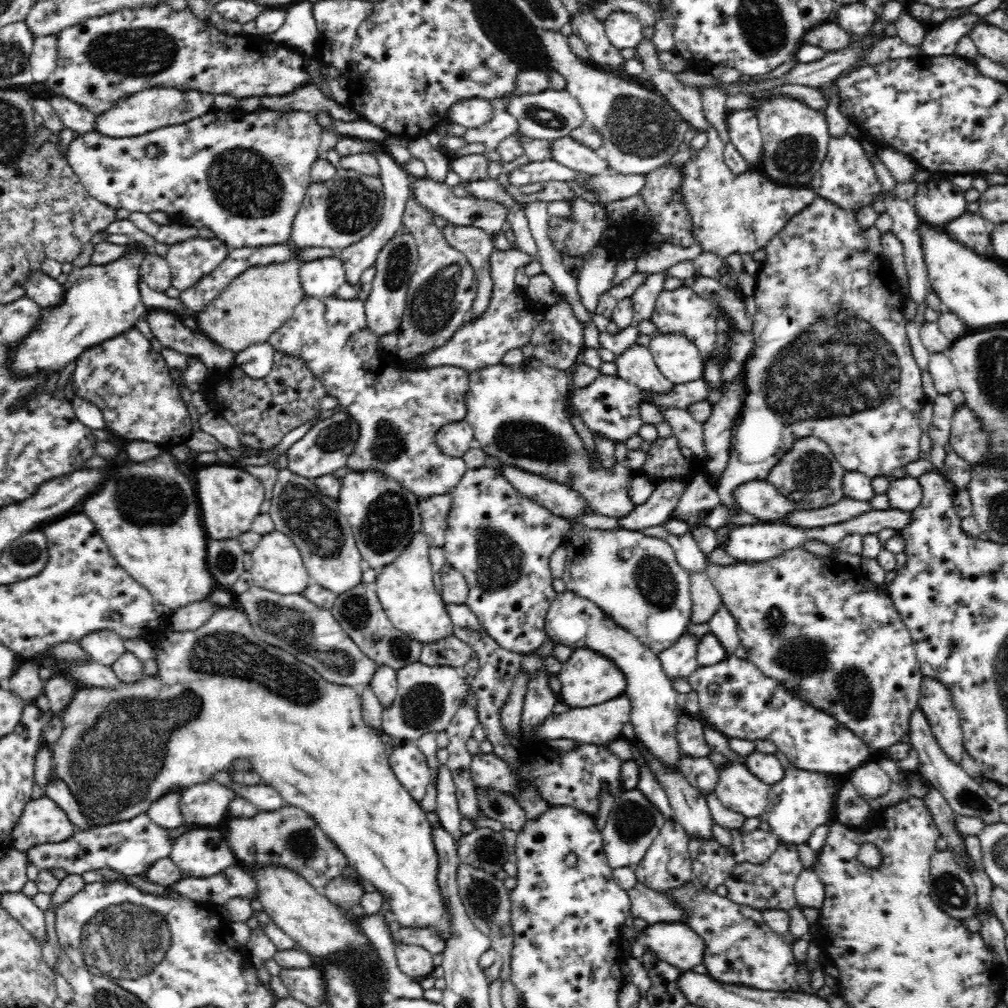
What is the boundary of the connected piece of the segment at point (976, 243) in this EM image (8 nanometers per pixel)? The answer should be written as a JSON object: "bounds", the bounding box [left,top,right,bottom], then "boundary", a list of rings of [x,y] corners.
{"bounds":[942,209,993,252],"boundary":[[[968,209],[957,219],[947,222],[942,229],[948,233],[950,239],[958,241],[968,248],[978,252],[990,252],[990,232],[993,223],[988,222],[978,212]]]}

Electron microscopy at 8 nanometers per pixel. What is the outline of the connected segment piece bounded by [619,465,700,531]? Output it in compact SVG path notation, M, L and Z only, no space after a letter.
M699 466L695 468L695 473L690 474L688 478L684 481L658 481L656 482L655 489L652 491L650 498L641 505L635 508L633 513L628 514L628 516L622 517L619 522L621 522L621 527L628 530L638 531L642 528L648 528L648 526L660 526L665 524L671 518L673 511L676 508L677 502L682 498L685 488L690 486L694 475L699 471Z

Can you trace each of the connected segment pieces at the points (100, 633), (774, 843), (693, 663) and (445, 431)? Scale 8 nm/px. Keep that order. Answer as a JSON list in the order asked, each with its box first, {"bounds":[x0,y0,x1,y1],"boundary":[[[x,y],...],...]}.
[{"bounds":[76,630,126,666],"boundary":[[[98,630],[82,636],[76,640],[76,645],[88,653],[89,658],[103,664],[111,666],[116,658],[126,652],[123,638],[113,630]]]},{"bounds":[741,829,781,864],"boundary":[[[757,829],[743,836],[743,844],[744,851],[741,860],[751,864],[764,864],[776,852],[781,841],[774,833]]]},{"bounds":[659,632,699,681],"boundary":[[[685,632],[676,644],[659,653],[662,670],[670,681],[688,678],[699,666],[697,652],[699,640]]]},{"bounds":[435,420,475,457],"boundary":[[[465,420],[448,422],[436,432],[435,441],[444,454],[463,457],[475,442],[474,431]]]}]

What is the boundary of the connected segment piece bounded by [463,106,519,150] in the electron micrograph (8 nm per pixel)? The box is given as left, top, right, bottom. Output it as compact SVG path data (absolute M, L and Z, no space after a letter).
M498 106L498 110L494 109L493 118L486 126L469 128L463 138L469 144L481 142L486 144L488 150L493 150L504 138L509 138L518 132L518 119L508 111L502 111Z

